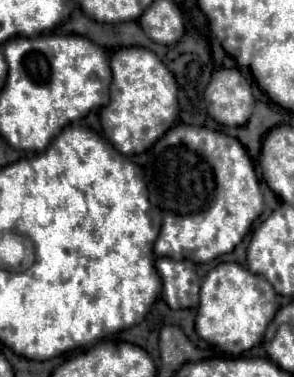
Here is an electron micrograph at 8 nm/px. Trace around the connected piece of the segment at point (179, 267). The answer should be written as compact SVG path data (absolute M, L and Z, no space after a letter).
M158 258L156 260L156 270L162 278L162 298L170 308L196 308L198 306L198 288L200 288L200 280L192 268L194 264L188 260L172 260L172 258Z

